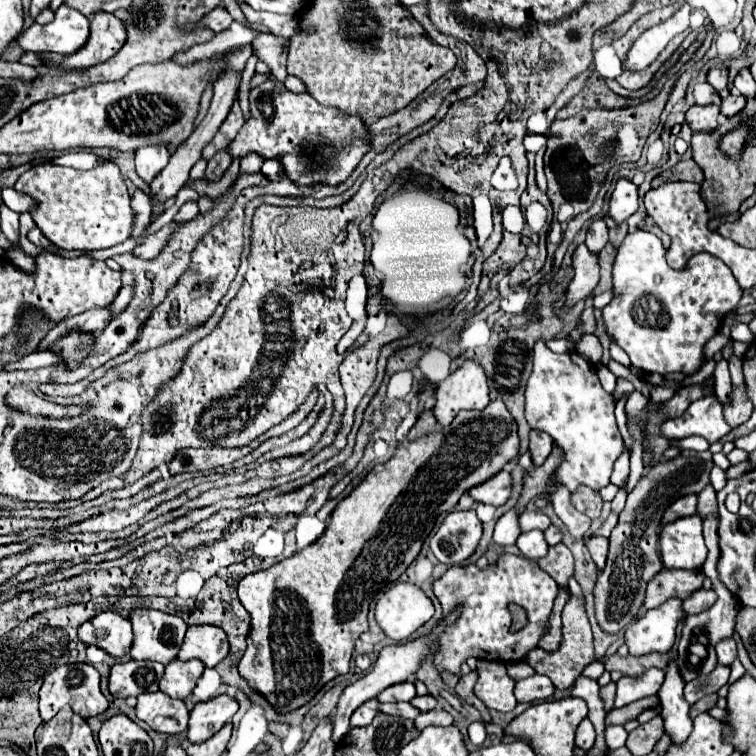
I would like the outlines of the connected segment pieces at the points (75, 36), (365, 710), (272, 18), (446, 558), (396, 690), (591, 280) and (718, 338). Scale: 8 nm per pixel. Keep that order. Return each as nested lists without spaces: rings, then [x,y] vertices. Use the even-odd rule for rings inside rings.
[[[58,7],[54,21],[48,25],[30,25],[24,29],[14,43],[26,51],[54,51],[70,55],[80,49],[88,39],[88,17],[70,7]]]
[[[368,699],[368,701],[364,701],[364,703],[352,713],[352,719],[350,719],[352,727],[360,727],[360,725],[368,725],[368,723],[372,723],[372,719],[374,719],[374,715],[376,715],[376,711],[374,711],[376,705],[378,705],[376,699]]]
[[[246,3],[240,5],[246,19],[250,23],[262,23],[272,35],[276,37],[292,37],[296,31],[300,31],[300,25],[296,23],[296,15],[274,15],[274,13],[258,13]]]
[[[474,509],[452,511],[430,539],[430,549],[440,563],[458,565],[474,553],[480,537],[482,523]]]
[[[404,681],[398,685],[388,687],[384,693],[378,695],[380,703],[390,703],[390,701],[412,701],[412,697],[416,695],[414,683],[412,681]]]
[[[584,243],[576,247],[572,255],[572,267],[574,267],[574,279],[566,289],[564,307],[574,307],[578,301],[590,295],[600,281],[598,253],[592,253]]]
[[[720,332],[716,333],[704,347],[704,357],[706,360],[712,358],[717,352],[722,350],[729,342],[729,337],[722,335]]]

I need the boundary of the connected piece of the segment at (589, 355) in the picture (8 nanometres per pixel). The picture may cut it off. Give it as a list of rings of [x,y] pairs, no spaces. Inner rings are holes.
[[[588,333],[588,335],[582,335],[580,343],[576,345],[576,351],[588,359],[590,363],[598,363],[600,357],[602,357],[602,345],[600,345],[600,339],[594,335],[594,333]]]

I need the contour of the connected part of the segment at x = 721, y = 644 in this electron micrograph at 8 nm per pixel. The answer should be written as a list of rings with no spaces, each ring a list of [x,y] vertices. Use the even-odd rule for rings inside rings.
[[[732,637],[718,641],[716,643],[716,655],[718,655],[718,663],[732,665],[732,661],[736,657],[736,641]]]

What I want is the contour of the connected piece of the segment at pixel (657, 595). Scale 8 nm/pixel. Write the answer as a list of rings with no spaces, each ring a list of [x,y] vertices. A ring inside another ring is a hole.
[[[662,569],[652,583],[648,583],[646,589],[646,601],[644,607],[652,609],[662,605],[664,601],[676,597],[676,599],[688,599],[692,591],[702,589],[704,573],[702,571],[672,571]]]

